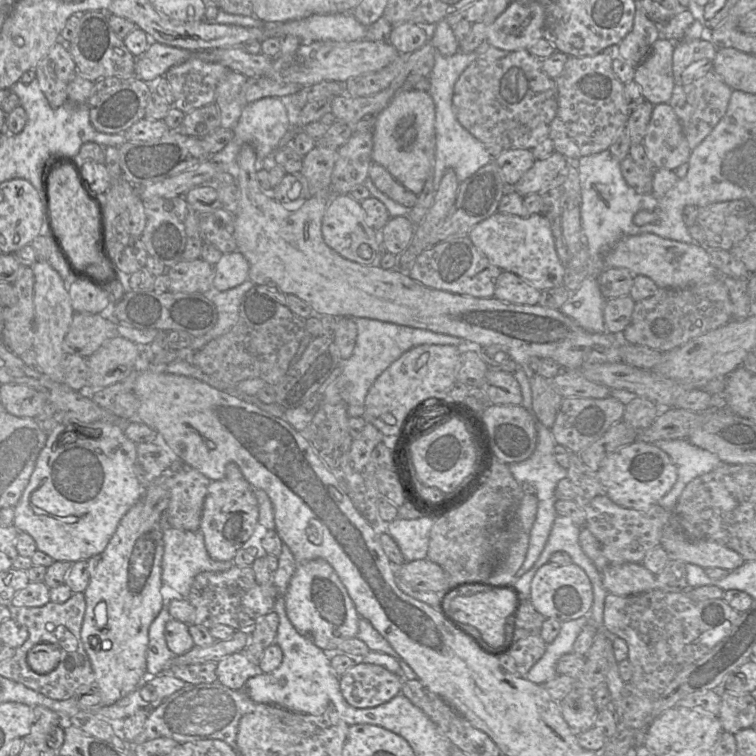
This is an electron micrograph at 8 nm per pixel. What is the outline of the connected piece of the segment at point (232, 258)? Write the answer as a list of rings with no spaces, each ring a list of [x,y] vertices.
[[[240,252],[224,253],[214,265],[214,292],[234,288],[248,280],[249,263]]]

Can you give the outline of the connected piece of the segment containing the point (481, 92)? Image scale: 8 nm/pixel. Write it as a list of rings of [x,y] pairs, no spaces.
[[[520,49],[496,60],[478,57],[471,62],[455,83],[452,102],[459,123],[485,146],[494,159],[509,149],[531,150],[549,136],[551,122],[558,110],[558,90],[555,80],[542,69],[541,60],[526,49]]]

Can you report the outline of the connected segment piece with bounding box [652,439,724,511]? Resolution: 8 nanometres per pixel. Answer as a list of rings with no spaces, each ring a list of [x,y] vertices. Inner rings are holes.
[[[687,439],[659,440],[652,444],[664,451],[677,468],[678,478],[675,485],[657,503],[668,511],[676,507],[680,495],[690,481],[724,464],[718,456],[691,444]]]

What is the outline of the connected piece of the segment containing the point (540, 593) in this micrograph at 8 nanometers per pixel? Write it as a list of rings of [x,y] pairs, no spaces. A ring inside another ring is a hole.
[[[547,562],[537,570],[532,579],[529,600],[546,619],[554,618],[561,622],[575,620],[587,616],[592,608],[592,583],[586,572],[574,563],[561,566]]]

